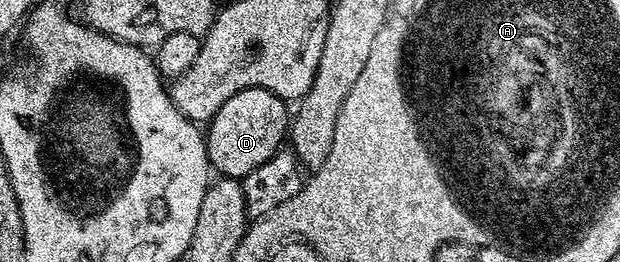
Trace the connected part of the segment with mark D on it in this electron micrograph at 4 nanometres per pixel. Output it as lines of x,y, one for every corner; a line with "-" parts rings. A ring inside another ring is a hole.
251,88
226,98
206,124
208,162
224,178
242,178
280,151
290,128
290,108
270,90

